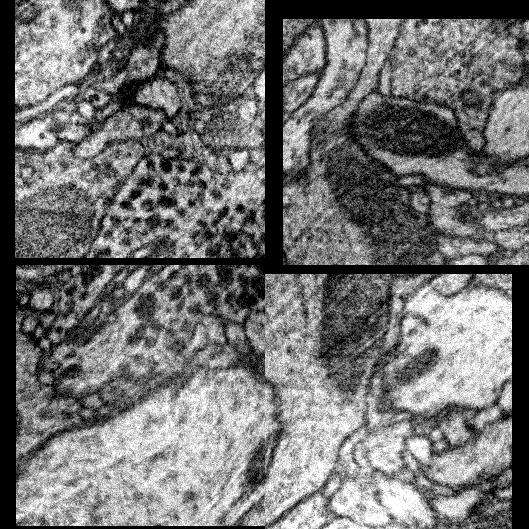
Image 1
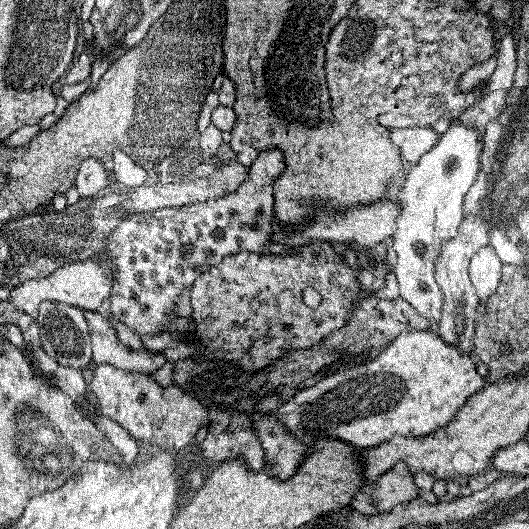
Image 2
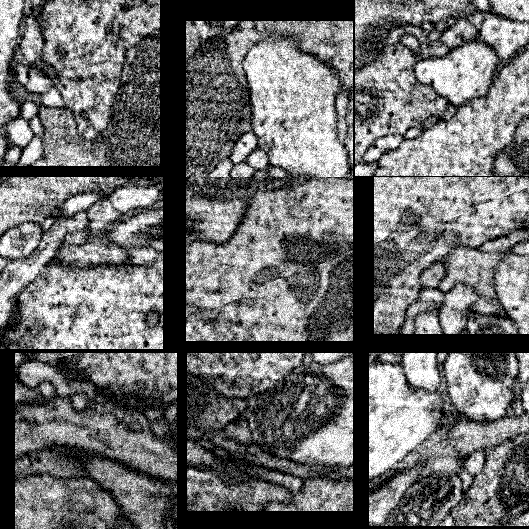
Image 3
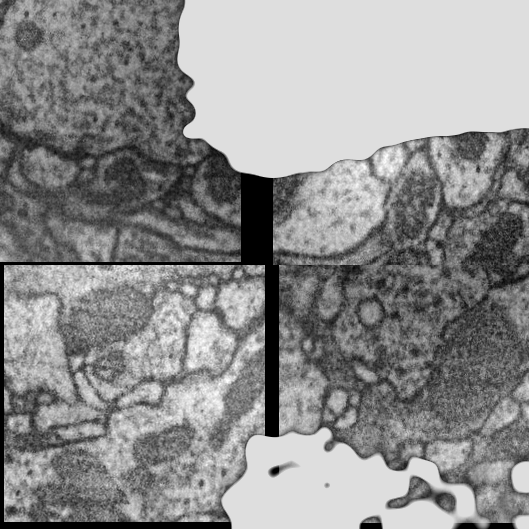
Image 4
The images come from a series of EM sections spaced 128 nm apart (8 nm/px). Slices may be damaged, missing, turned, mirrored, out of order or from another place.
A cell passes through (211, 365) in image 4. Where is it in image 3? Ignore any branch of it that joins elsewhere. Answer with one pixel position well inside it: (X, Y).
(465, 75)

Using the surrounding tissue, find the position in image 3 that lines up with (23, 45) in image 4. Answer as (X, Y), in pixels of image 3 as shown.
(16, 313)

